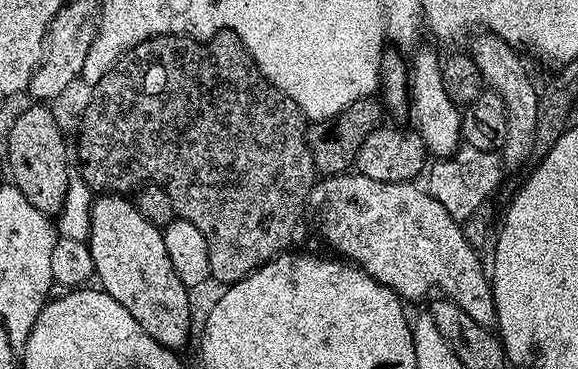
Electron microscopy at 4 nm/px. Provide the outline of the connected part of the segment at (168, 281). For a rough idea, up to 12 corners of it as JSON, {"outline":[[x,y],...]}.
{"outline":[[135,201],[92,203],[99,289],[183,351],[190,290]]}

